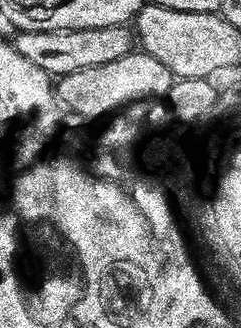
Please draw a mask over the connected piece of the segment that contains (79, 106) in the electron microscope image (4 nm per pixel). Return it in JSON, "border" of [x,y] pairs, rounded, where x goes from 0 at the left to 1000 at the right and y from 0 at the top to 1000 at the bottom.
{"border":[[[556,149],[527,174],[494,174],[494,186],[456,186],[444,198],[390,198],[382,210],[328,210],[328,223],[249,232],[232,244],[228,274],[274,341],[307,354],[340,351],[353,363],[432,366],[498,341],[485,335],[531,314],[568,314],[581,302],[635,308],[656,296],[680,296],[718,250],[726,232],[710,210],[693,210],[693,198],[676,198],[676,186],[643,186],[643,174],[627,174],[606,155]]]}

